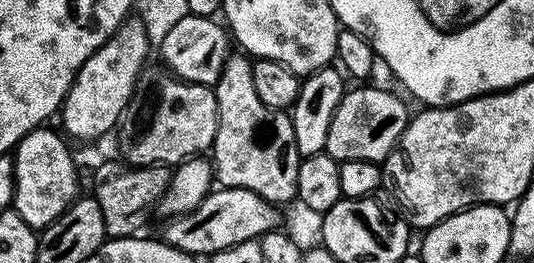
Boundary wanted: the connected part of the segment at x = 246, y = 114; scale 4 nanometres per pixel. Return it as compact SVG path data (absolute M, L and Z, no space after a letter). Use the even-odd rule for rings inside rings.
M240 51L229 52L222 75L215 83L218 127L210 150L214 177L225 189L254 191L273 205L293 200L298 187L301 163L298 143L294 143L294 123L285 110L271 109L258 99L254 88L253 58Z

